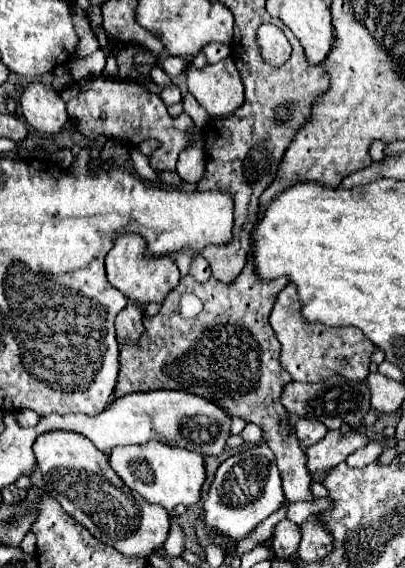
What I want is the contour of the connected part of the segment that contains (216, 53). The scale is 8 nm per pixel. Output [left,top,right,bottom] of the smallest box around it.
[203,44,229,64]

